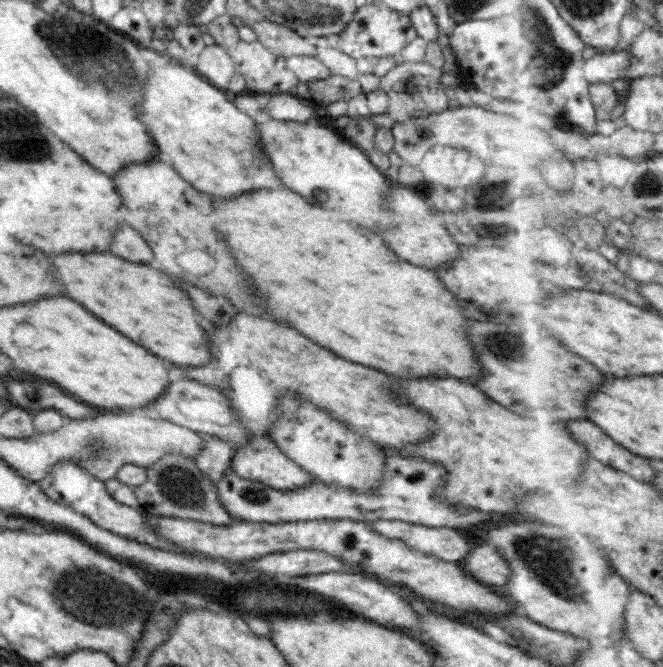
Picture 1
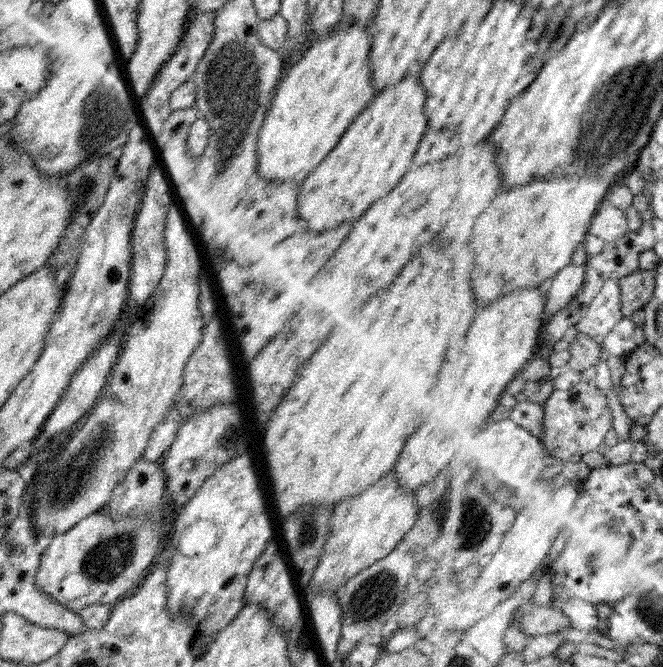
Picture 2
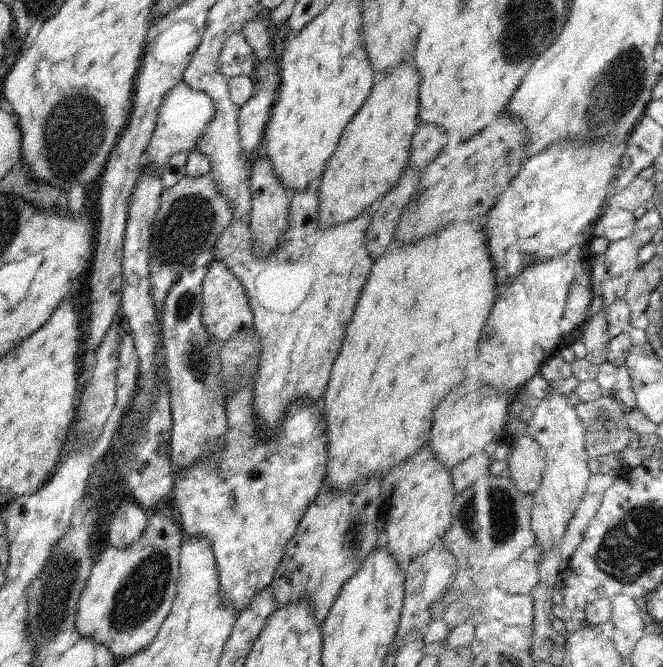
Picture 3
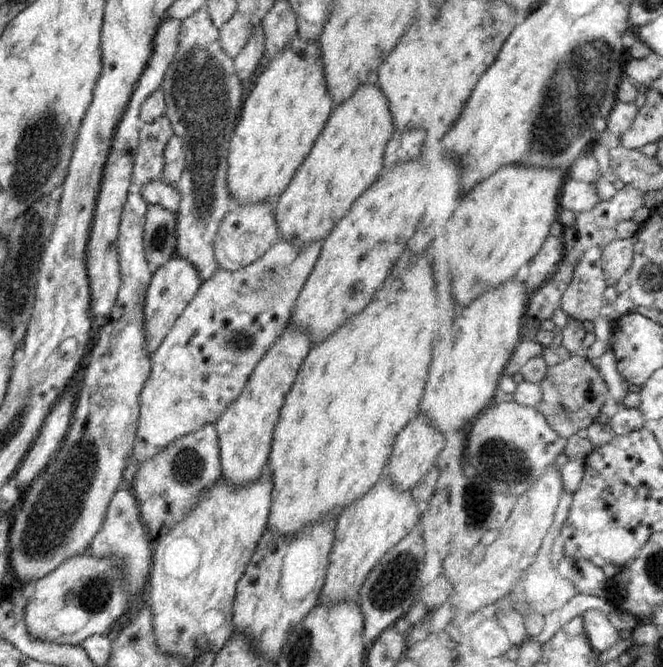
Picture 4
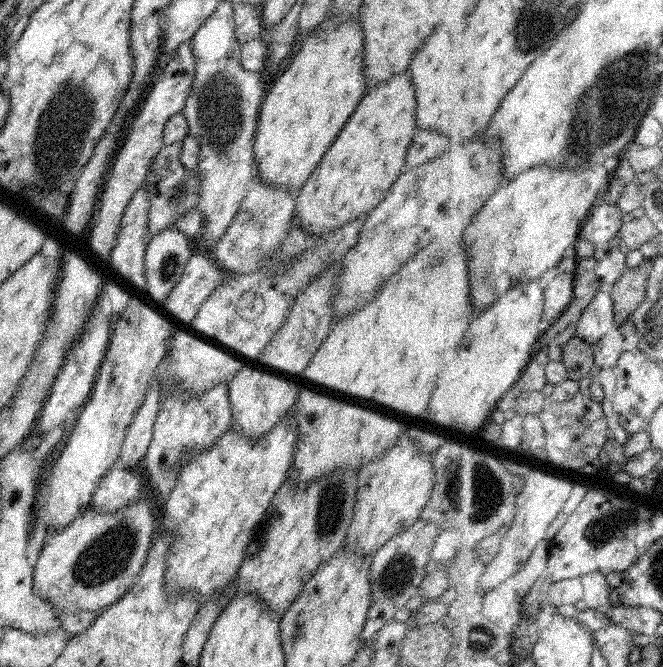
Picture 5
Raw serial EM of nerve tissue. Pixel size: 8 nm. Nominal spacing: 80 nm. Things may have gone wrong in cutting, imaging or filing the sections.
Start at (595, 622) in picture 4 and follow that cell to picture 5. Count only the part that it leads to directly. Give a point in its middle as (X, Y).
(617, 644)

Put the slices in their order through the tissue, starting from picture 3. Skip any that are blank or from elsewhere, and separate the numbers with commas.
3, 1, 5, 2, 4

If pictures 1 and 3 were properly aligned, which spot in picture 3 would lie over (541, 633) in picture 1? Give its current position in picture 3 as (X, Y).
(71, 593)

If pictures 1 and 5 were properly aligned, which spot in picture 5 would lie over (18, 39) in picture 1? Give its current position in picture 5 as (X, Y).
(631, 21)

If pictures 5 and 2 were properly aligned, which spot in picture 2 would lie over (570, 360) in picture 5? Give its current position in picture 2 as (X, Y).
(576, 350)

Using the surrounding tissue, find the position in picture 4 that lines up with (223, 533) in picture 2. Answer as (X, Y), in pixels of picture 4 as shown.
(202, 550)

